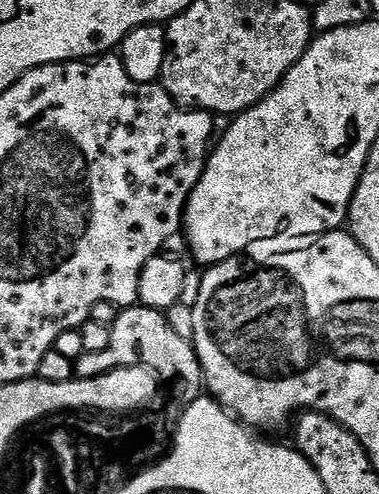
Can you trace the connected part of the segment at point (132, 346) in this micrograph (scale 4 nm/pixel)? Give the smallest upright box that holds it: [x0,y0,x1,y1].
[75,303,205,392]

